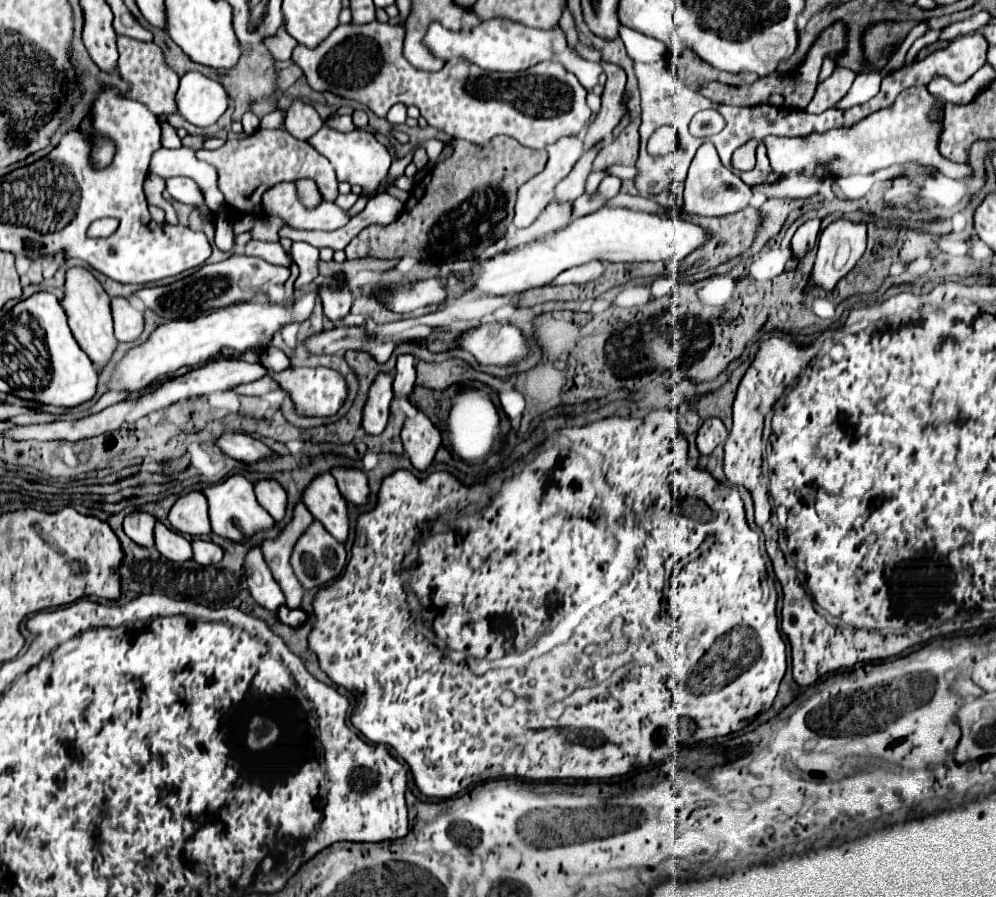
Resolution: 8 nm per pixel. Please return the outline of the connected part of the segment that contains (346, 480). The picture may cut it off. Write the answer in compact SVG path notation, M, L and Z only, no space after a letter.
M332 469L332 475L338 481L340 493L354 505L370 505L370 487L368 479L360 469Z

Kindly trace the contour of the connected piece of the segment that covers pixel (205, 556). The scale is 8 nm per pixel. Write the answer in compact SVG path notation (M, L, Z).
M192 541L192 549L194 549L194 561L198 561L200 565L214 565L222 561L222 549L210 541Z

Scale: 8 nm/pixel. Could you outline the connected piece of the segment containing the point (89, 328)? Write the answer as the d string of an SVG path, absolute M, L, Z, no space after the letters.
M74 267L66 273L66 295L62 299L62 307L68 315L72 335L78 341L80 349L92 359L96 369L102 369L106 363L112 361L118 347L112 329L112 309L110 309L108 293L102 289L98 279L90 271L82 267Z

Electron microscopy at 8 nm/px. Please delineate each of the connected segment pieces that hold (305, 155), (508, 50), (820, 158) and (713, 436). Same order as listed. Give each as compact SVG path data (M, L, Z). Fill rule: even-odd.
M258 129L258 133L246 139L226 141L226 145L220 149L200 149L196 151L196 157L218 169L218 189L224 193L224 205L238 217L262 217L262 195L276 183L312 179L322 193L322 177L336 177L336 171L326 157L322 157L306 141L294 139L286 129Z
M488 19L470 33L460 29L460 31L448 31L438 23L432 23L428 27L428 33L424 37L424 43L432 49L434 55L442 59L452 59L452 57L466 57L468 61L476 63L482 69L488 71L522 71L528 69L540 61L560 61L570 73L578 77L578 81L586 87L588 93L598 85L598 77L604 73L604 69L598 63L590 63L580 59L566 43L566 37L562 29L554 31L542 31L542 29L532 29L520 23L514 23L510 19Z
M922 85L920 89L906 89L904 93L900 93L900 97L896 97L896 101L888 109L876 111L852 127L832 129L828 133L812 133L808 137L766 137L764 145L768 149L770 165L778 177L820 175L824 179L844 179L844 177L858 175L858 173L866 175L866 173L874 173L878 169L888 169L892 165L900 167L904 163L922 163L922 165L932 165L932 167L940 169L940 173L946 177L970 179L974 169L970 171L970 167L966 167L966 165L948 163L946 157L940 157L940 151L936 145L936 137L940 137L940 125L944 125L944 101L936 101L936 97ZM934 111L942 113L940 121L932 121L932 117L928 117L928 113L934 113Z
M716 417L706 419L698 431L698 439L696 439L698 451L702 455L710 455L716 449L716 445L726 441L726 437L728 437L728 431L720 419L716 419Z

